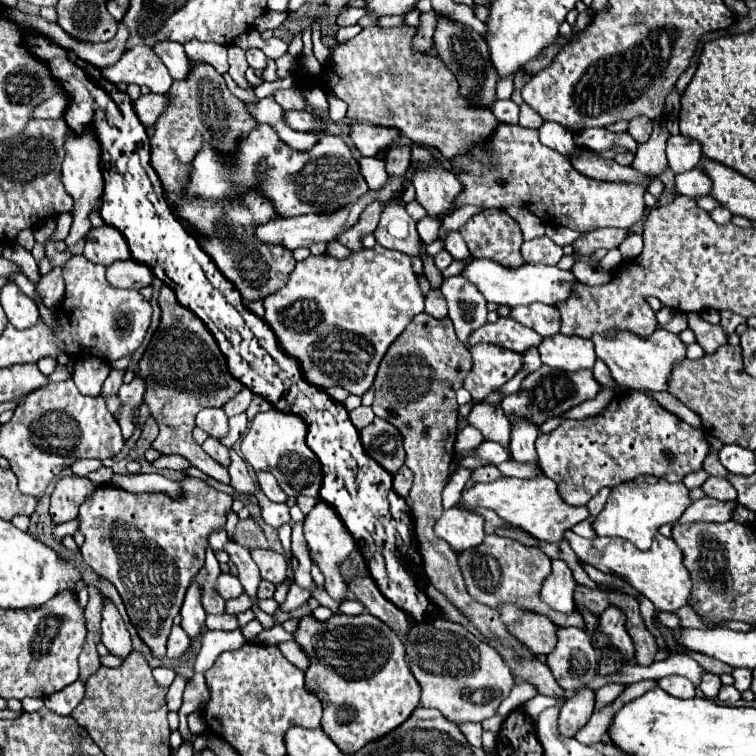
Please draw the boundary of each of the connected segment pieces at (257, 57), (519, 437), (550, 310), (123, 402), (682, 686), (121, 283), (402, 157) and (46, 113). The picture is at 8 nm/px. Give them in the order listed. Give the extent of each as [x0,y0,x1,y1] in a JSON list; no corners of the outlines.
[[246,49,266,69],[512,419,538,463],[510,303,560,337],[118,375,144,440],[658,675,696,699],[106,259,152,289],[386,145,410,179],[34,93,70,119]]

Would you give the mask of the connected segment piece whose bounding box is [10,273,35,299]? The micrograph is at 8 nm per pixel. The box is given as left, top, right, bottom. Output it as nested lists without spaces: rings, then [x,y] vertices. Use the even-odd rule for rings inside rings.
[[[12,274],[10,276],[10,280],[14,281],[18,285],[18,287],[20,287],[20,290],[23,291],[24,294],[28,295],[28,297],[30,297],[31,299],[34,299],[35,285],[22,275],[24,274]]]

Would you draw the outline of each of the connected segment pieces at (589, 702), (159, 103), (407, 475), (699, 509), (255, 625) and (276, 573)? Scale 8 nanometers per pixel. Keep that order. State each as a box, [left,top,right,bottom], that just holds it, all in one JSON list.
[[558,687,596,737],[132,93,166,127],[394,465,412,499],[678,497,738,523],[242,619,263,643],[252,547,288,585]]

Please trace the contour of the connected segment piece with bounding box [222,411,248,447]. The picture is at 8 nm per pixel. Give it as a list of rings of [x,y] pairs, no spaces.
[[[246,411],[230,417],[230,431],[228,431],[228,437],[222,439],[222,445],[226,447],[232,447],[248,429],[248,417],[246,417]]]

